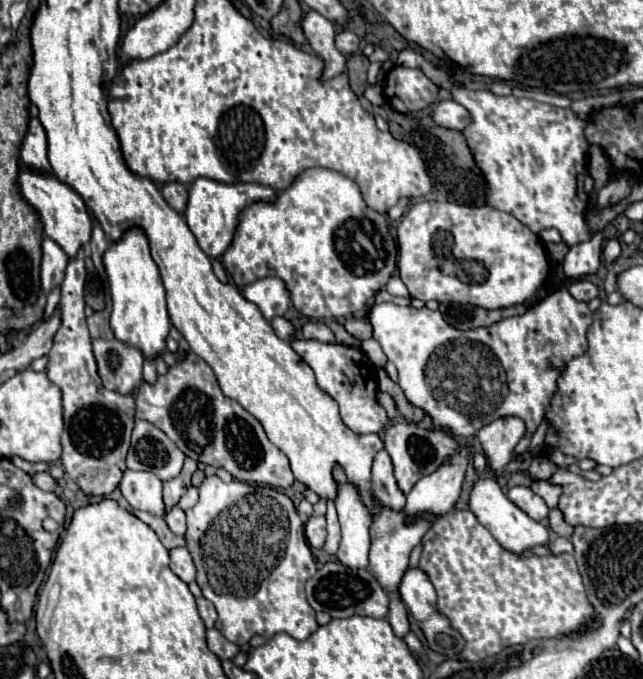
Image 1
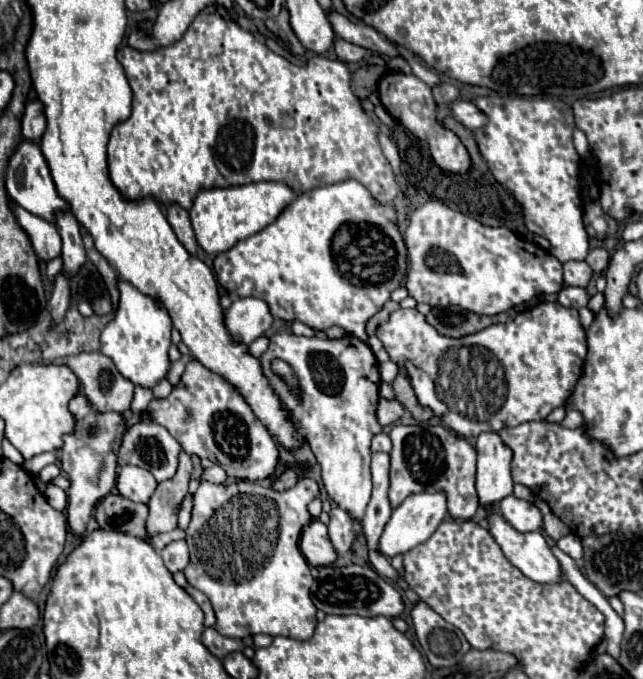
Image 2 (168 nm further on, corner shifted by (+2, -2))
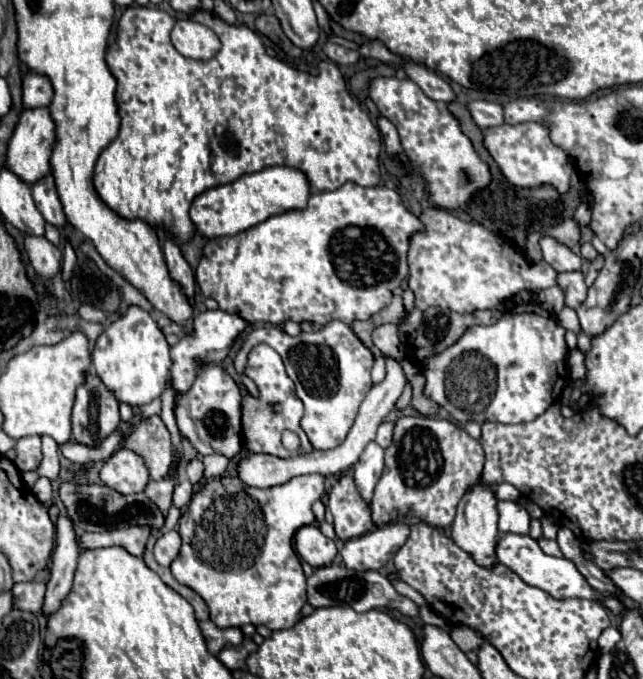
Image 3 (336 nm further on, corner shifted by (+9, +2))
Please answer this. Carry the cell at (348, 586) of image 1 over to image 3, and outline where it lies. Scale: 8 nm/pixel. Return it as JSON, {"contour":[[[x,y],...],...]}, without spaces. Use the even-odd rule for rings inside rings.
{"contour":[[[323,566],[307,578],[307,602],[313,608],[321,606],[351,606],[355,612],[365,612],[369,608],[397,608],[405,616],[419,616],[419,608],[413,600],[397,594],[391,582],[379,572],[353,572],[345,566]]]}

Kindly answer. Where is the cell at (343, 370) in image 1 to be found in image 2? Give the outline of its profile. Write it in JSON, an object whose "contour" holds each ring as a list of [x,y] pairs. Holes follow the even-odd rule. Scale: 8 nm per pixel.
{"contour":[[[278,332],[278,336],[270,336],[270,346],[260,356],[260,360],[264,364],[264,374],[268,380],[272,380],[272,388],[280,392],[284,406],[292,412],[298,432],[310,444],[322,468],[322,482],[330,500],[346,510],[354,522],[362,522],[372,492],[370,440],[374,434],[382,432],[382,426],[376,418],[382,380],[378,374],[376,356],[372,354],[370,346],[362,340],[356,340],[354,336],[322,340]],[[276,358],[294,368],[302,396],[298,396],[288,382],[270,372],[272,360]]]}

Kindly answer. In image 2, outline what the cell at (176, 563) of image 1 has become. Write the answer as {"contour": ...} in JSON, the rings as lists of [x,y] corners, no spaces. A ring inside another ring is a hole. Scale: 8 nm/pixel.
{"contour":[[[178,540],[178,542],[172,542],[168,544],[162,552],[162,558],[164,558],[164,564],[166,568],[174,574],[174,572],[182,572],[186,566],[188,566],[188,546],[184,540]]]}

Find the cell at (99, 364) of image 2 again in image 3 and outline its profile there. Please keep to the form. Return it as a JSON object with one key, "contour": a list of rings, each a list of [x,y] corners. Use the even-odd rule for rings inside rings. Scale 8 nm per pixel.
{"contour":[[[89,374],[85,384],[77,388],[73,418],[71,418],[73,440],[83,446],[97,446],[101,440],[105,440],[119,426],[119,422],[121,420],[119,420],[117,400],[113,400],[113,396],[109,396],[109,390],[105,388],[105,384],[101,384],[101,380],[97,380],[97,376]]]}

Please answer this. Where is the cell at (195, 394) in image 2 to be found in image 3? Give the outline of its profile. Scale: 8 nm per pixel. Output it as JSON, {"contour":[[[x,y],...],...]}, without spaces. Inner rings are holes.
{"contour":[[[205,366],[199,370],[189,392],[181,394],[175,408],[179,432],[191,440],[199,454],[223,454],[233,458],[241,452],[241,394],[235,380],[219,366]]]}

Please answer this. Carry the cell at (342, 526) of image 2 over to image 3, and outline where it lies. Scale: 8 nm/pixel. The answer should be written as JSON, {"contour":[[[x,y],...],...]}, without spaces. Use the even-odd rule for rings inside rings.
{"contour":[[[341,476],[333,486],[327,502],[333,514],[333,526],[339,540],[351,540],[375,528],[371,520],[371,506],[361,498],[353,476]]]}

